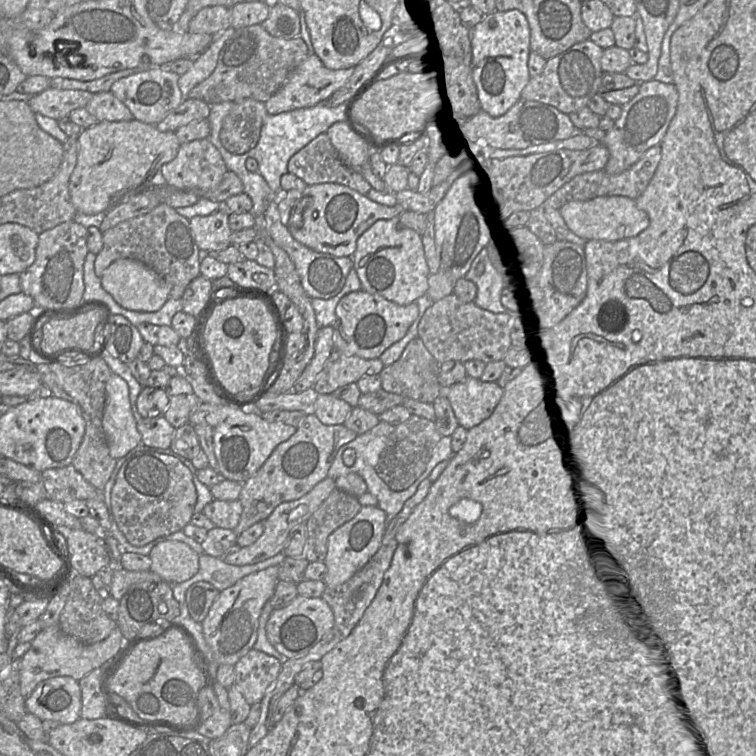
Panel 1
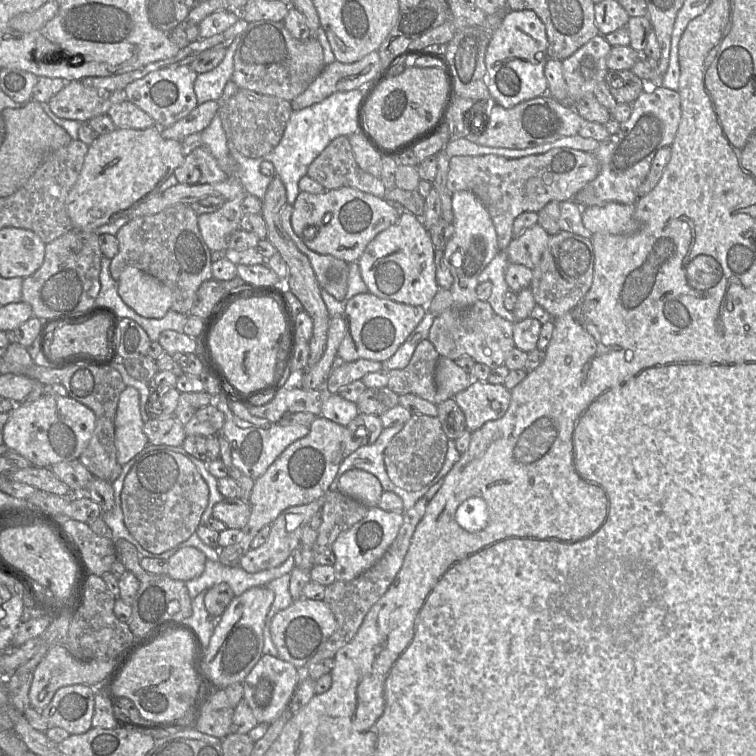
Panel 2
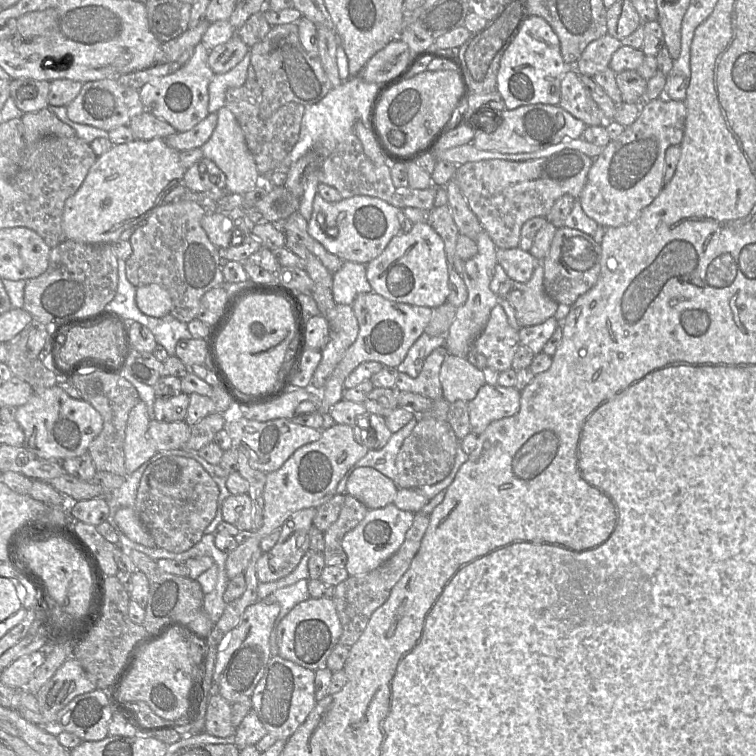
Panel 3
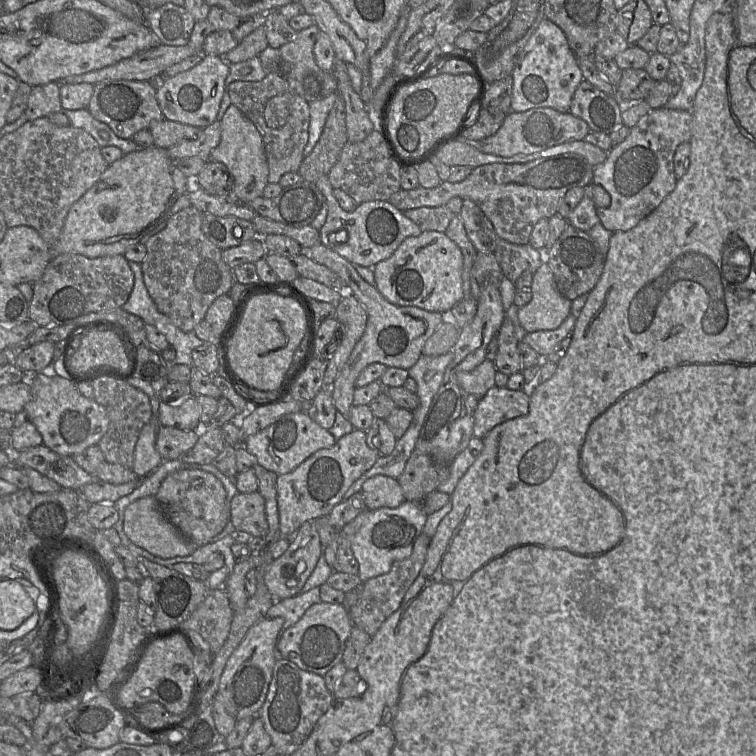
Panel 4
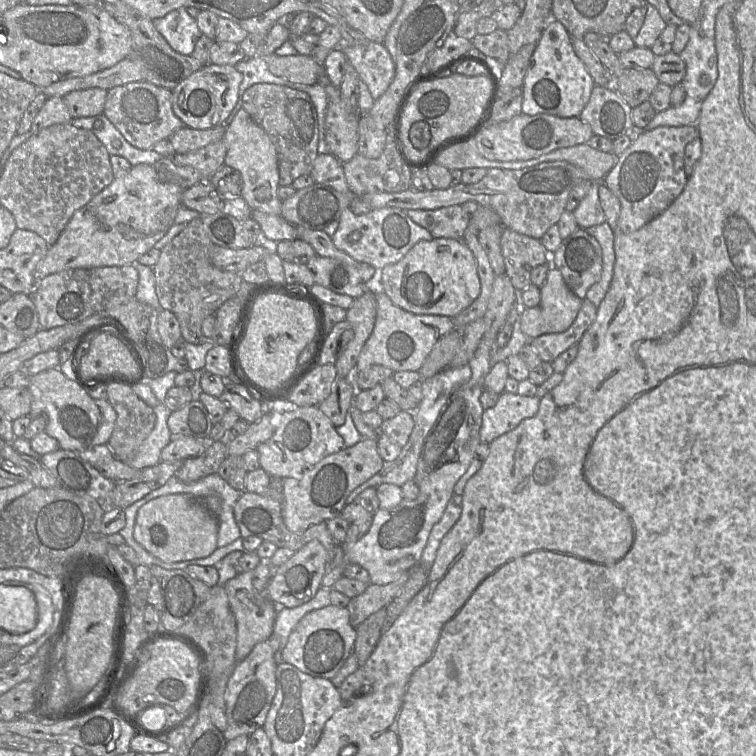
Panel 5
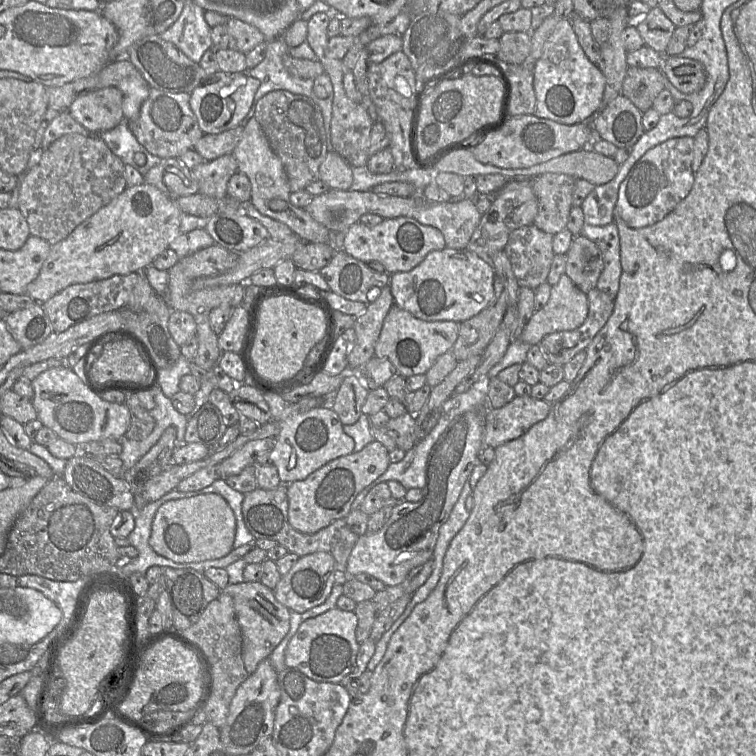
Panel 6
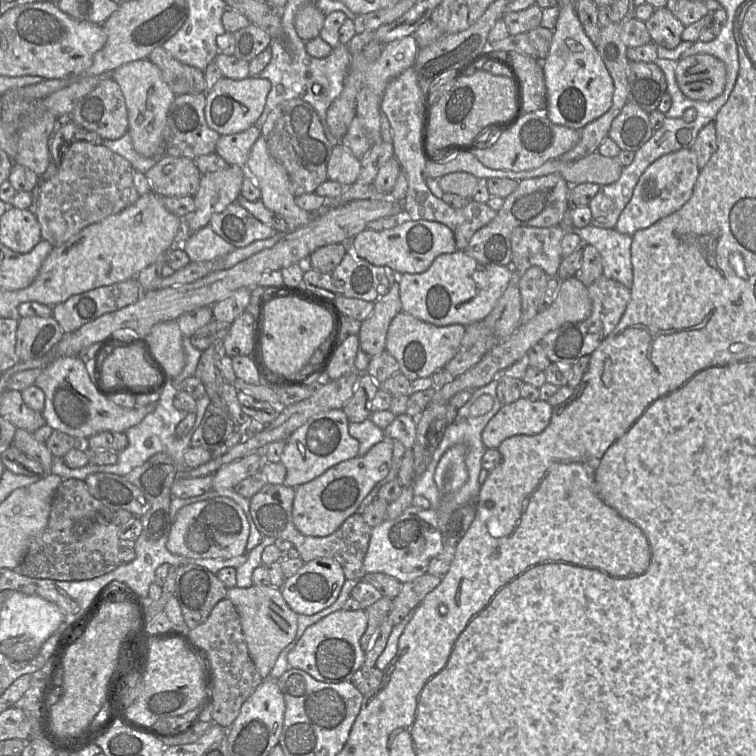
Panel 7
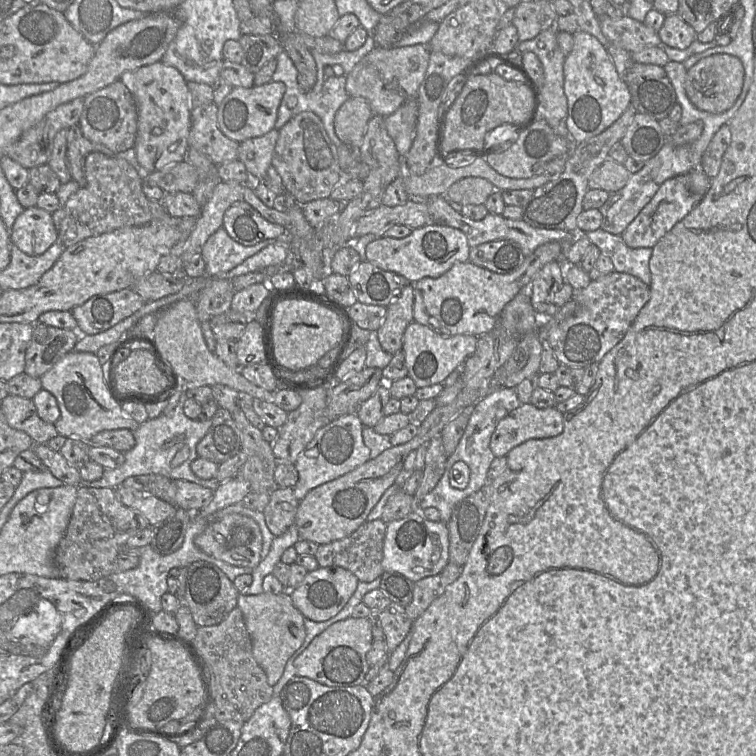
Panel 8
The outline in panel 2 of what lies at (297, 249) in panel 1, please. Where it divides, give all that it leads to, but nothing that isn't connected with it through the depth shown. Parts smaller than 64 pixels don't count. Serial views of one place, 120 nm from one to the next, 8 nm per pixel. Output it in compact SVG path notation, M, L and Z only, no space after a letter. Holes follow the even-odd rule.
M286 204L280 211L280 221L284 231L296 247L310 261L321 290L337 300L342 299L347 291L348 263L331 255L321 255L310 250L296 235L292 228L292 205Z

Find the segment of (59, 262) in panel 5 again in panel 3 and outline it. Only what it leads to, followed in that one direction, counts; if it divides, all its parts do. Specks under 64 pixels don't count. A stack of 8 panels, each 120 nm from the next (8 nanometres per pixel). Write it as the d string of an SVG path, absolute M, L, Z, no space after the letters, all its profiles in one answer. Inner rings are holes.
M135 139L124 144L114 144L97 157L79 189L66 200L62 215L65 239L87 244L129 241L133 231L146 222L154 208L159 207L165 191L178 182L182 183L185 171L186 168L180 162L179 151L169 147L164 139Z

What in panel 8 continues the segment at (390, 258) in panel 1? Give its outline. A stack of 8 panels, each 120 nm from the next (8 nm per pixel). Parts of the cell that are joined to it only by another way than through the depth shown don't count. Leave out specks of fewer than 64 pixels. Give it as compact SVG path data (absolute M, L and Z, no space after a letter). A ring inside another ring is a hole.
M559 241L539 246L526 256L522 265L512 273L496 273L467 261L455 264L437 278L410 282L414 290L414 321L446 336L487 334L495 328L504 307L531 282L544 265L556 260L563 260L562 245Z

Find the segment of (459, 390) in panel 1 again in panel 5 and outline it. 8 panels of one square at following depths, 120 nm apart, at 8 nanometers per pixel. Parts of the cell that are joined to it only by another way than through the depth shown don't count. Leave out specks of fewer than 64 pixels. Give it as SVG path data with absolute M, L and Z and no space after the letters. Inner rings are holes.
M507 391L499 394L495 406L483 412L479 433L481 442L489 444L516 428L523 420L535 416L539 405L538 396L523 396Z

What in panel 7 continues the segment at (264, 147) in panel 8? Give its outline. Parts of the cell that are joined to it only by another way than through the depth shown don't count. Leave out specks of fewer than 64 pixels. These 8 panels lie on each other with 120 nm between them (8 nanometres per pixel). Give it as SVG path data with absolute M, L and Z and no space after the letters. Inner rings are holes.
M252 126L247 130L231 135L221 135L215 153L229 165L245 168L252 146L261 136L261 128Z

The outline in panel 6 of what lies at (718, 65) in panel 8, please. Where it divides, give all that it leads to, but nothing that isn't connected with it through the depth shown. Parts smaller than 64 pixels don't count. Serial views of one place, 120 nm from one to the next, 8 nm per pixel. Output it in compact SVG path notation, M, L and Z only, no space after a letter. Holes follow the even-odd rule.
M681 56L662 57L659 68L675 88L685 94L700 91L706 82L703 65Z

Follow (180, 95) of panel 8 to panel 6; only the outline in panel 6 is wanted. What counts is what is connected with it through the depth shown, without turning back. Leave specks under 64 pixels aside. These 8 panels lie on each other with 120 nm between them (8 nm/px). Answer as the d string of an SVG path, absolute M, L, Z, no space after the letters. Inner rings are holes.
M141 74L123 79L117 85L122 94L124 120L137 119L141 105L149 96L151 87Z

